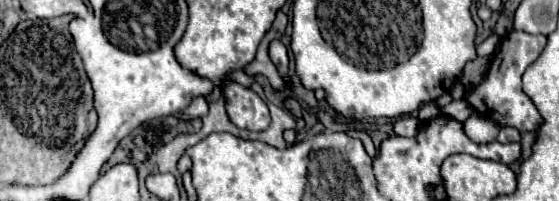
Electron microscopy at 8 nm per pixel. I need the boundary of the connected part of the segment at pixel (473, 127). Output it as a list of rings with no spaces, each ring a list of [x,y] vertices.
[[[474,113],[464,121],[464,131],[476,143],[490,143],[496,139],[500,125],[492,123],[492,119],[484,119],[484,117],[478,117]]]

